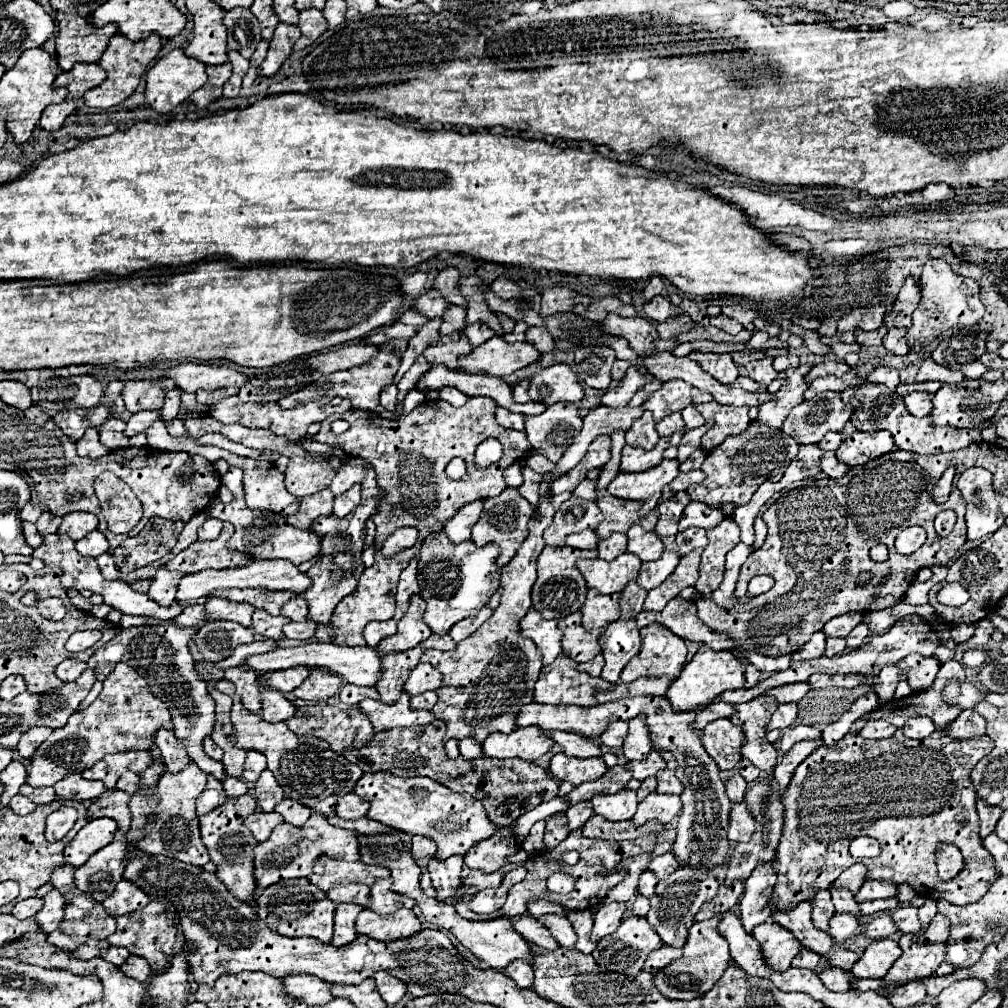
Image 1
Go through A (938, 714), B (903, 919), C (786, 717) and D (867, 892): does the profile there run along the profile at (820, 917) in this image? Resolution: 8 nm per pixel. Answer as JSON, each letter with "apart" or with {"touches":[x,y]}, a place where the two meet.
{"A":{"touches":[814,894]},"B":"apart","C":"apart","D":"apart"}

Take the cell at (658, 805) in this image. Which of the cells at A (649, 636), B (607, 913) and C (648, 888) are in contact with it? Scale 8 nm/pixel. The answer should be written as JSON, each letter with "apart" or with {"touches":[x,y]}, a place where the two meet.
{"A":"apart","B":"apart","C":"apart"}

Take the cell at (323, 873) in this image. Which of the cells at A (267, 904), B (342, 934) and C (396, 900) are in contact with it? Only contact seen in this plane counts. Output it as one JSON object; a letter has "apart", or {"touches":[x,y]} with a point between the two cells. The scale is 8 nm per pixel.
{"A":{"touches":[316,885]},"B":"apart","C":{"touches":[378,878]}}

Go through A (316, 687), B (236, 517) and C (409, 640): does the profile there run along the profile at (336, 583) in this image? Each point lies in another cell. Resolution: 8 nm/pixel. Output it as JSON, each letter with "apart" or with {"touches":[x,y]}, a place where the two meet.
{"A":"apart","B":{"touches":[320,539]},"C":"apart"}

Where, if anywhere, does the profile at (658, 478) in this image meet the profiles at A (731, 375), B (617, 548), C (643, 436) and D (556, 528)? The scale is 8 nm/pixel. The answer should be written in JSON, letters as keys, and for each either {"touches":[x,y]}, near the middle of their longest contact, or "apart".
{"A":"apart","B":"apart","C":"apart","D":"apart"}

